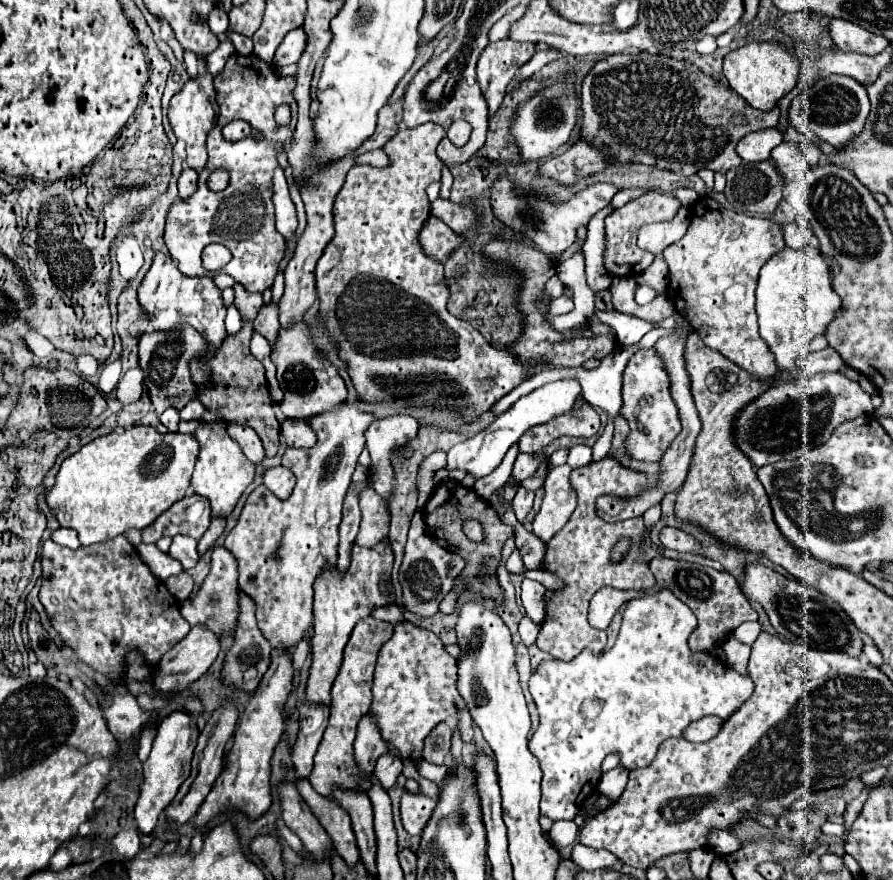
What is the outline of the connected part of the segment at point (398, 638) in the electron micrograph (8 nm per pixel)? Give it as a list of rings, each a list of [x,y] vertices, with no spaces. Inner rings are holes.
[[[410,622],[396,624],[392,640],[378,652],[370,716],[376,722],[382,740],[394,744],[408,762],[422,760],[424,738],[430,730],[464,710],[456,688],[456,660],[444,650],[440,638]]]

